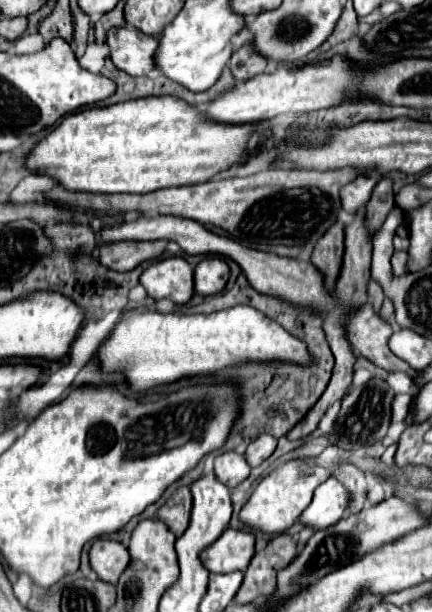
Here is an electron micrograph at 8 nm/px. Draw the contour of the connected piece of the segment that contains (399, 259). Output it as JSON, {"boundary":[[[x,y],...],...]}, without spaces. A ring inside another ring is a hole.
{"boundary":[[[394,252],[392,254],[392,270],[394,270],[394,274],[408,272],[406,270],[406,260],[408,260],[408,254],[406,252]]]}

